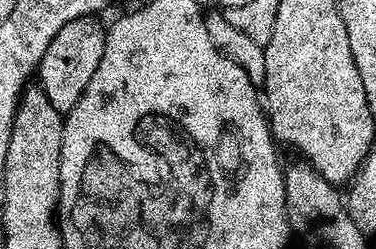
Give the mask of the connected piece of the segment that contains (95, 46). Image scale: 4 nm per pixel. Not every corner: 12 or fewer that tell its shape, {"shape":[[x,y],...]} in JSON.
{"shape":[[87,16],[56,32],[36,71],[48,104],[76,108],[104,56]]}

